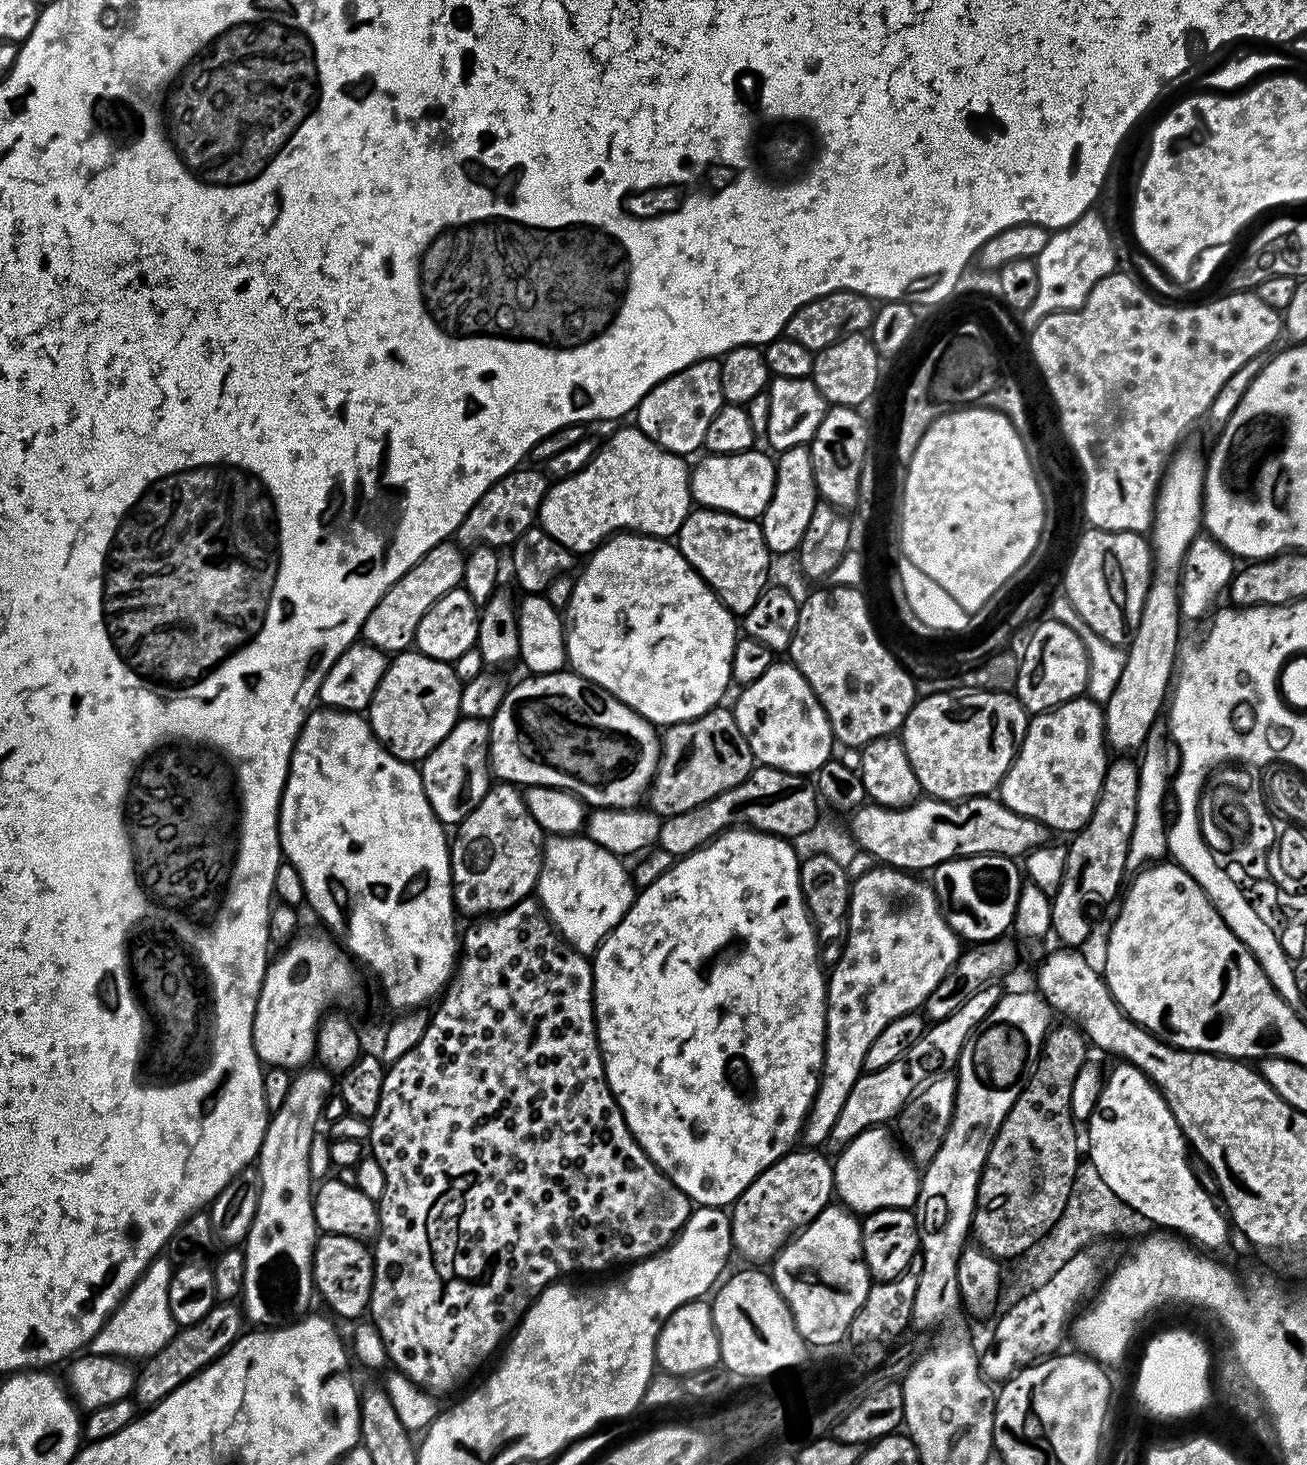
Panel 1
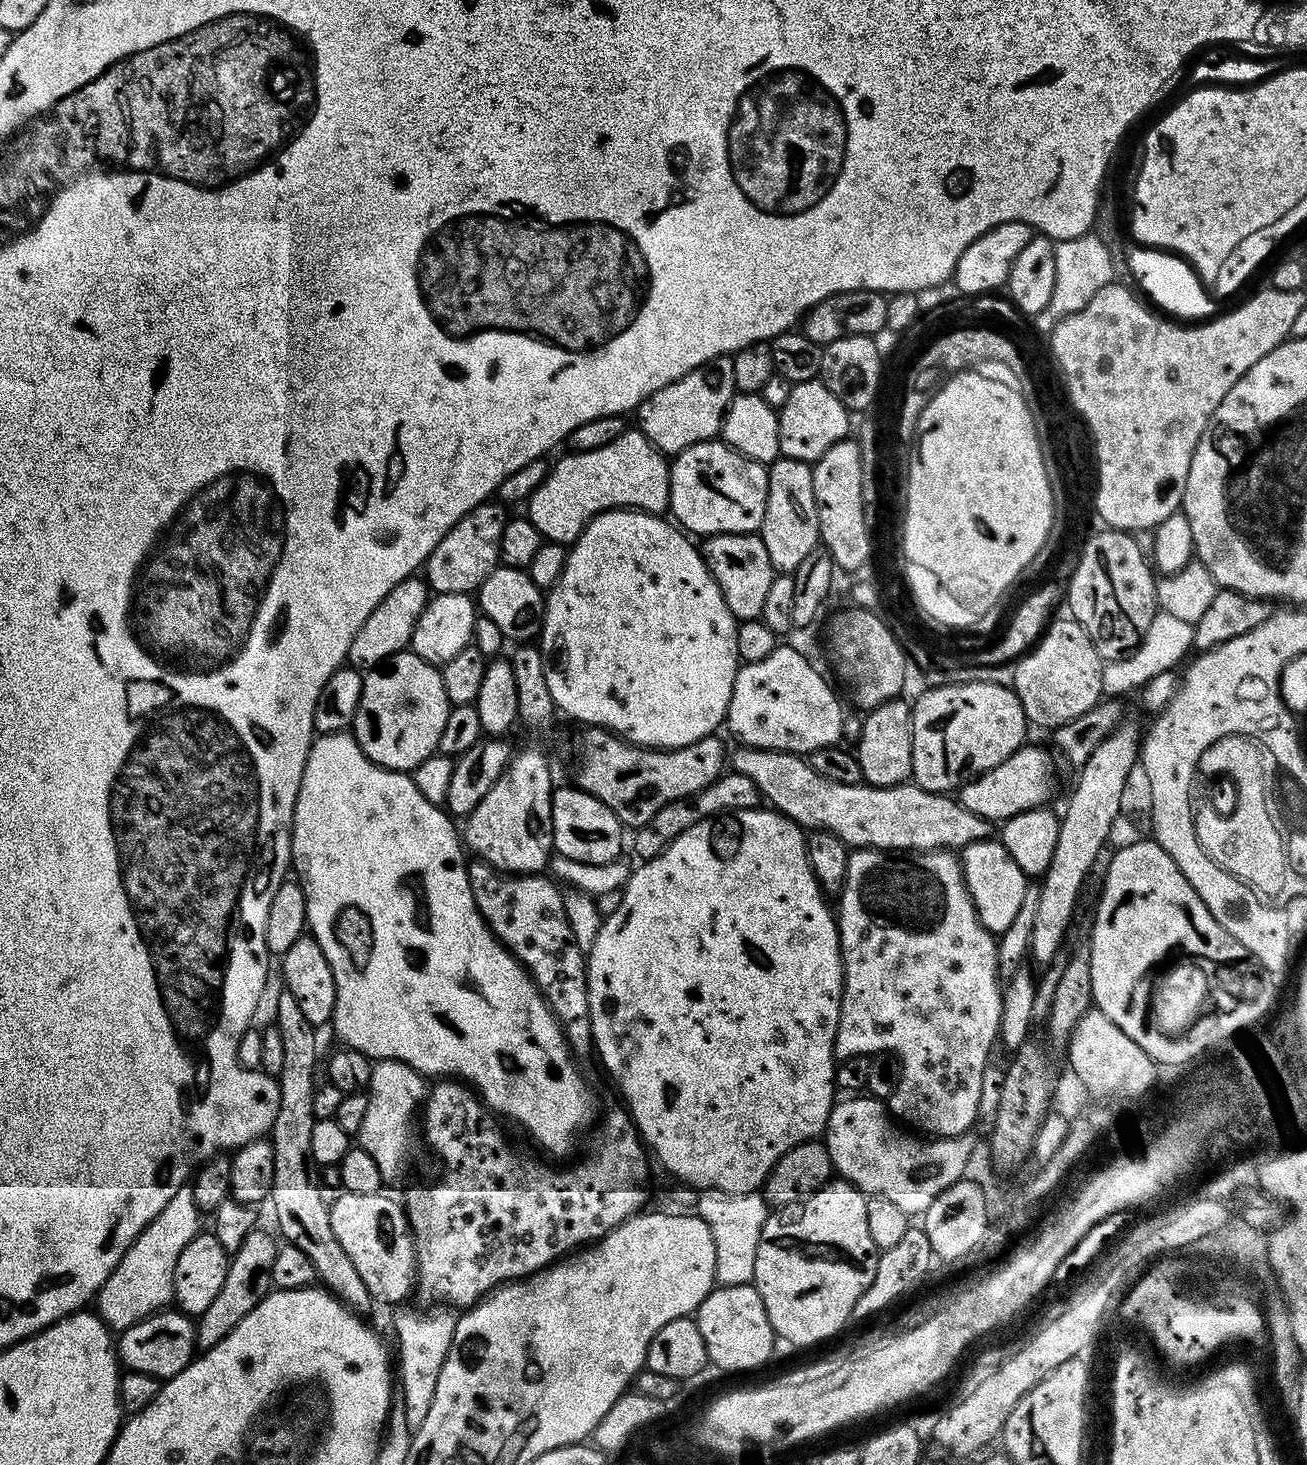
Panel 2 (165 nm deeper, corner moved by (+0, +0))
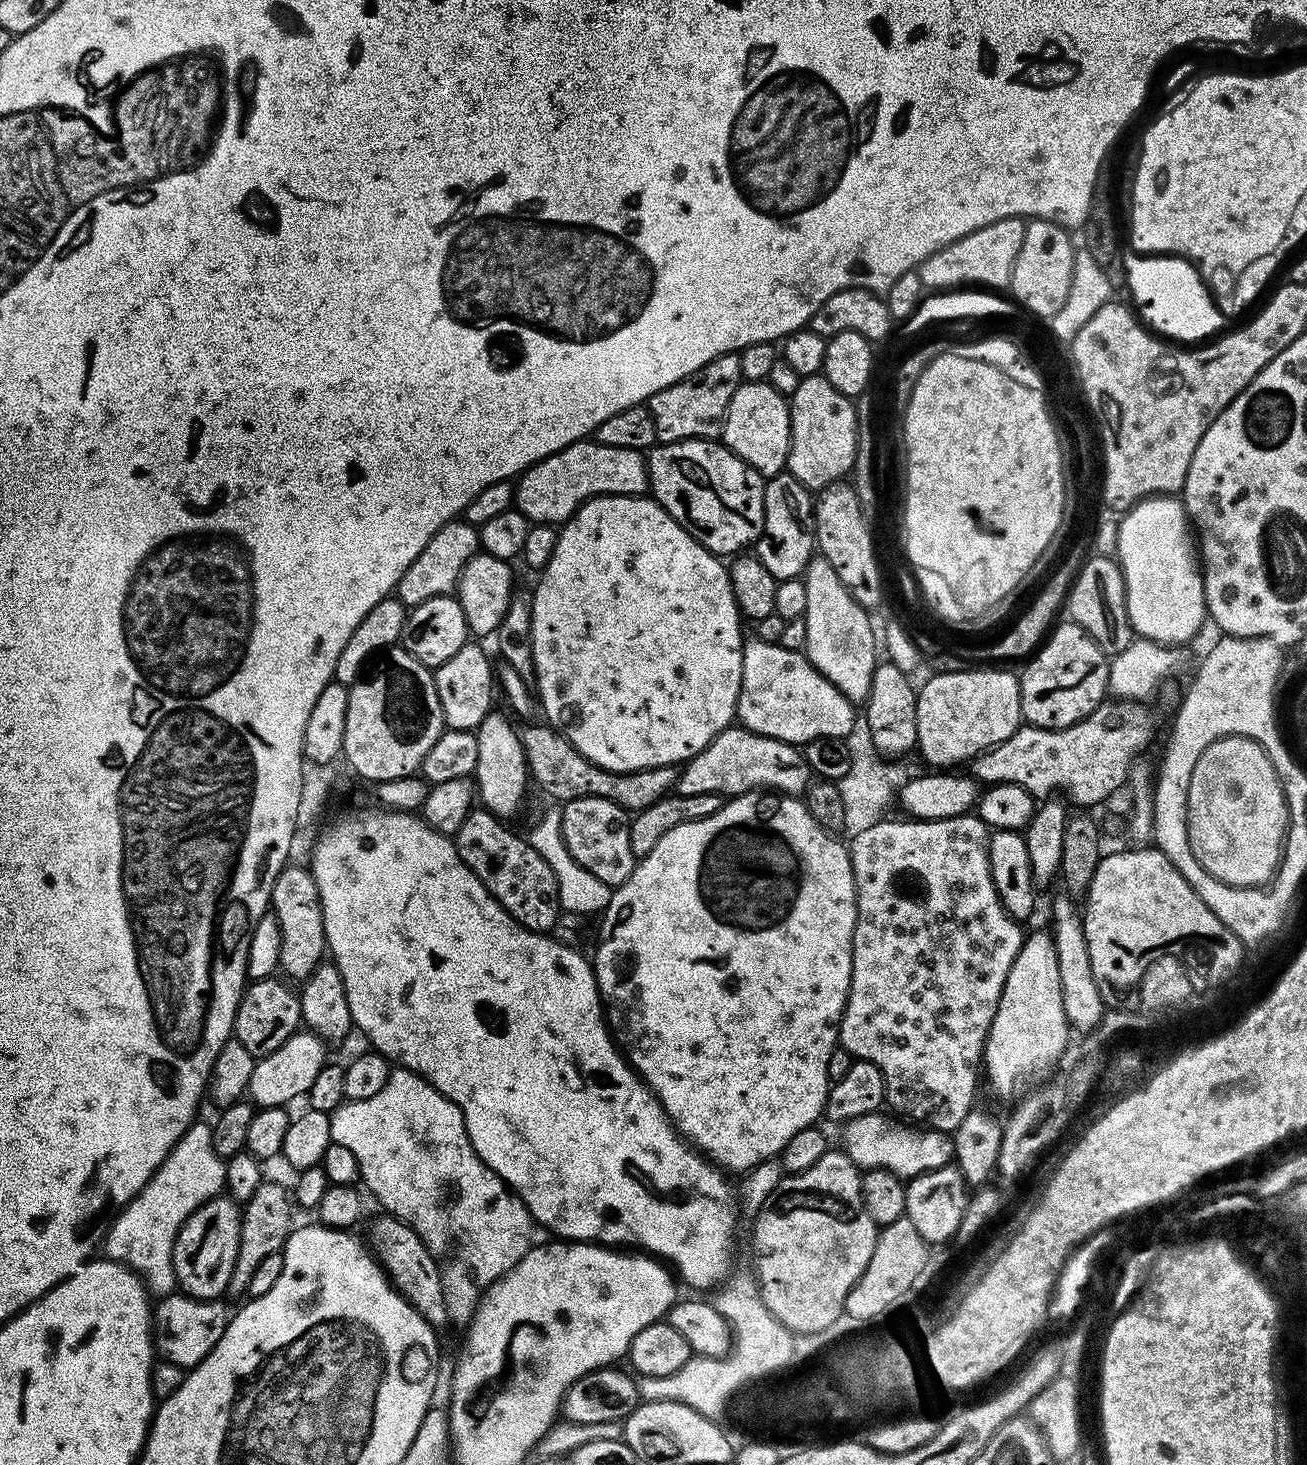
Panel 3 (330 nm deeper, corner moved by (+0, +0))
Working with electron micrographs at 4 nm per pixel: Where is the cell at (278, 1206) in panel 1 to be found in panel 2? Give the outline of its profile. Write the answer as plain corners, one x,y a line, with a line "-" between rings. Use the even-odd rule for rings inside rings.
351,731
325,732
313,739
296,795
296,809
292,815
290,864
304,886
307,931
316,939
318,946
322,946
322,954
326,954
326,962
330,962
330,970
334,970
336,1009
330,1028
336,1031
336,1036
344,1043
341,1045
345,1049
361,1052
373,1061
400,1060
425,1078
455,1078
471,1086
481,1101
497,1112
497,1117
505,1116
506,1119
521,1124
532,1135
534,1143
541,1144
548,1152
568,1152
576,1135
591,1122
592,1115
596,1112
596,1100
592,1097
583,1074
576,1069
574,1053
564,1038
560,1021
544,1001
544,995
540,993
532,977
524,971
524,966
496,939
496,935
482,918
470,886
469,861
464,860
466,848
457,825
455,828
452,823
453,817
441,805
431,804
422,790
418,790
409,773
383,768
366,758

